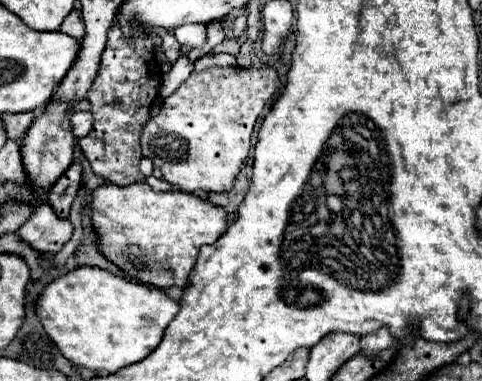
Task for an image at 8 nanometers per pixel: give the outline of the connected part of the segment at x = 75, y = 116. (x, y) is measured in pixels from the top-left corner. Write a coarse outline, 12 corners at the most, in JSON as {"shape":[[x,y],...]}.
{"shape":[[72,112],[70,128],[82,138],[92,128],[90,112]]}

